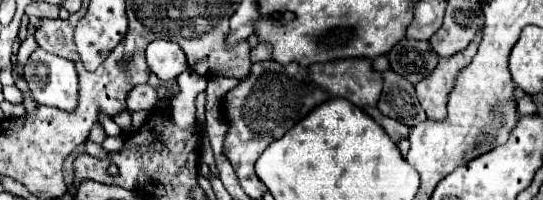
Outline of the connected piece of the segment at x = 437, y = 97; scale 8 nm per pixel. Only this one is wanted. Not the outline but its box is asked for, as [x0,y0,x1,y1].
[415,34,481,120]

